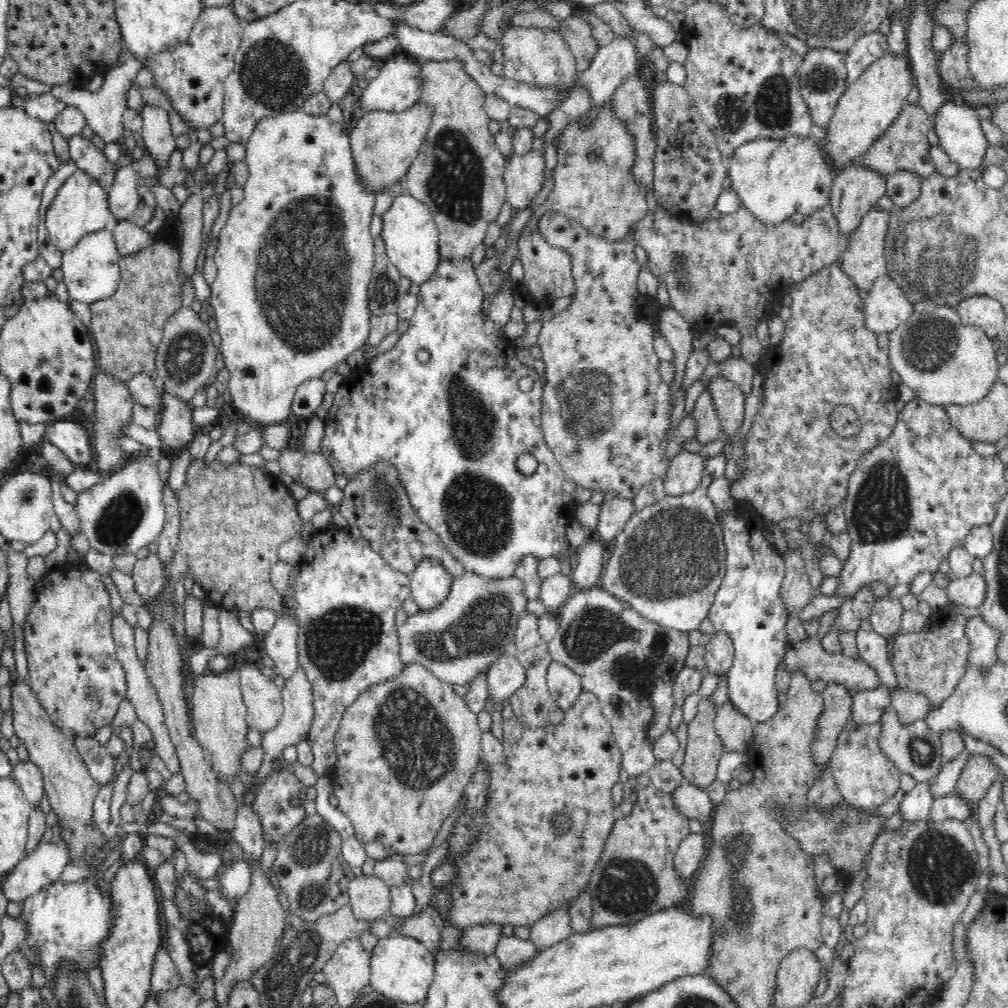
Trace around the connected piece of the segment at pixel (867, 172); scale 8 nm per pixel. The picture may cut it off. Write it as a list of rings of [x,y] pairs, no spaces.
[[[850,164],[844,169],[836,171],[835,179],[831,186],[831,198],[829,208],[834,213],[839,224],[839,233],[842,238],[842,247],[845,247],[845,236],[860,224],[861,217],[866,212],[876,207],[878,200],[885,194],[886,176],[883,173],[862,164]]]

